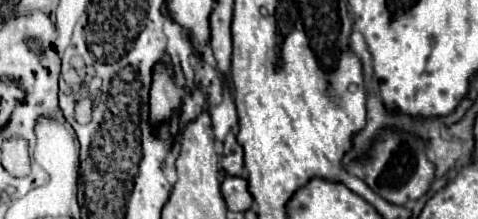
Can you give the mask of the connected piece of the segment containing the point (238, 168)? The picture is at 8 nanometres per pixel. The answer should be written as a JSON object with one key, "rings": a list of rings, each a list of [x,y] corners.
{"rings":[[[229,134],[225,140],[225,154],[223,154],[221,166],[231,176],[241,176],[243,172],[243,148],[237,144],[233,134]]]}

